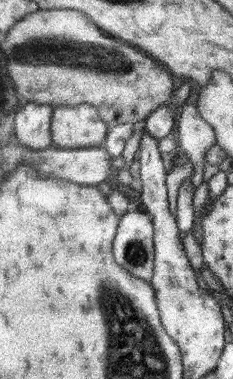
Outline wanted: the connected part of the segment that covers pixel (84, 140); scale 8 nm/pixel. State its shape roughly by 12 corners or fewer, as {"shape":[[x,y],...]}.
{"shape":[[55,106],[55,147],[98,147],[108,127],[95,106]]}

